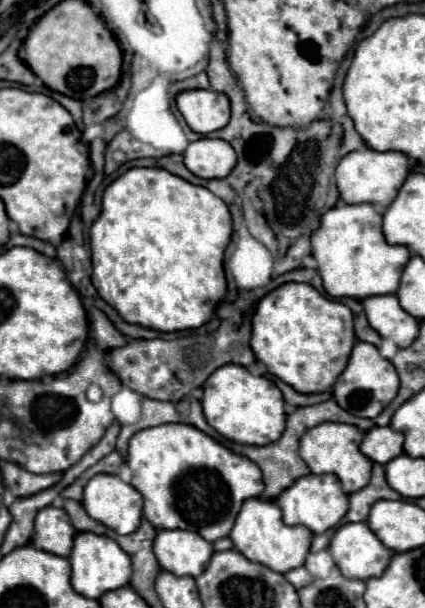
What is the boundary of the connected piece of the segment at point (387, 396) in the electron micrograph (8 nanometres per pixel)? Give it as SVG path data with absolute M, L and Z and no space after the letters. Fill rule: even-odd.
M357 342L351 352L347 368L333 386L333 396L335 402L349 414L361 418L375 418L397 396L397 390L399 390L399 376L395 366L387 358L383 358L373 344Z

